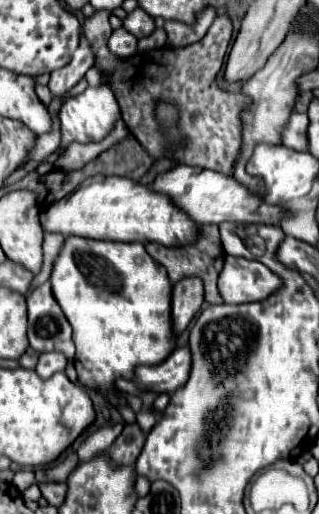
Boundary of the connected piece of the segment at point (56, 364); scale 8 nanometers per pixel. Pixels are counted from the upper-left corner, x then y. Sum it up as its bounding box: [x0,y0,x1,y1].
[36,353,66,379]

